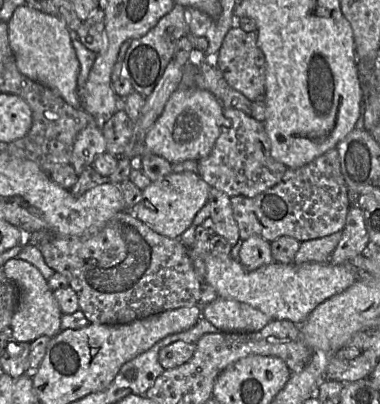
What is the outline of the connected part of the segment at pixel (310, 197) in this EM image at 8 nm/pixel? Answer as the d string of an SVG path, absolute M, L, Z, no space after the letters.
M337 147L302 167L287 169L278 184L259 195L233 196L230 197L230 202L241 241L257 235L269 243L281 236L304 242L341 231L350 201Z

